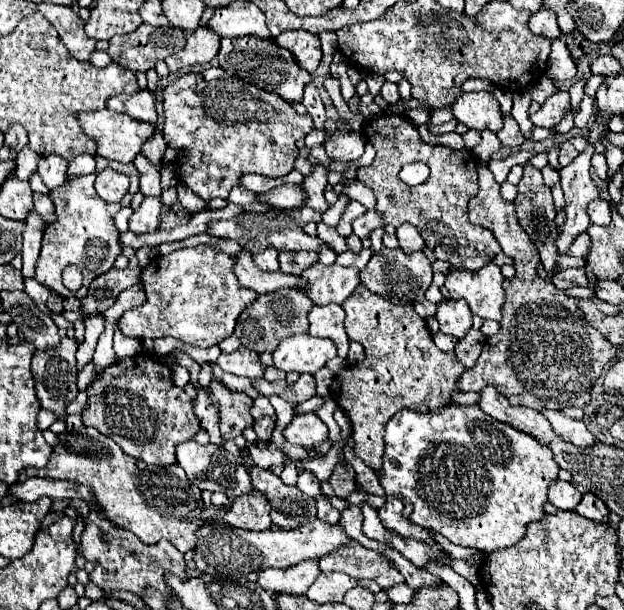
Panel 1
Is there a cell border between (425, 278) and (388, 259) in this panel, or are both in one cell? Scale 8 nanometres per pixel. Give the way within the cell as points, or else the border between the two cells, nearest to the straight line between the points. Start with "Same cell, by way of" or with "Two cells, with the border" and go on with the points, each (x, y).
Same cell, by way of (421, 279)

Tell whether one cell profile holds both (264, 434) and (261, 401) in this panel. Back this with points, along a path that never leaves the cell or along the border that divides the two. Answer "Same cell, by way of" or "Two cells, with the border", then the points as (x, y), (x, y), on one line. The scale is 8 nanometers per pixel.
Two cells, with the border (254, 420), (257, 420), (262, 416), (271, 416), (272, 418), (277, 419)

